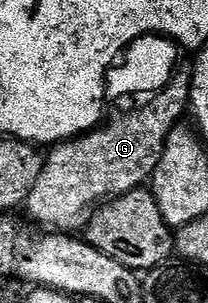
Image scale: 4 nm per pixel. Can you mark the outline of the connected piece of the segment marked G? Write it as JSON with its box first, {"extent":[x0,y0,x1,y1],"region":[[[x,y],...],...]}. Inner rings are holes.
{"extent":[24,69,191,232],"region":[[[179,69],[168,85],[147,101],[151,102],[146,110],[109,119],[97,130],[57,143],[45,155],[40,180],[26,197],[24,210],[30,213],[29,221],[50,232],[78,232],[99,204],[145,187],[160,164],[166,137],[181,123],[182,113],[187,113],[191,77],[189,69]]]}

